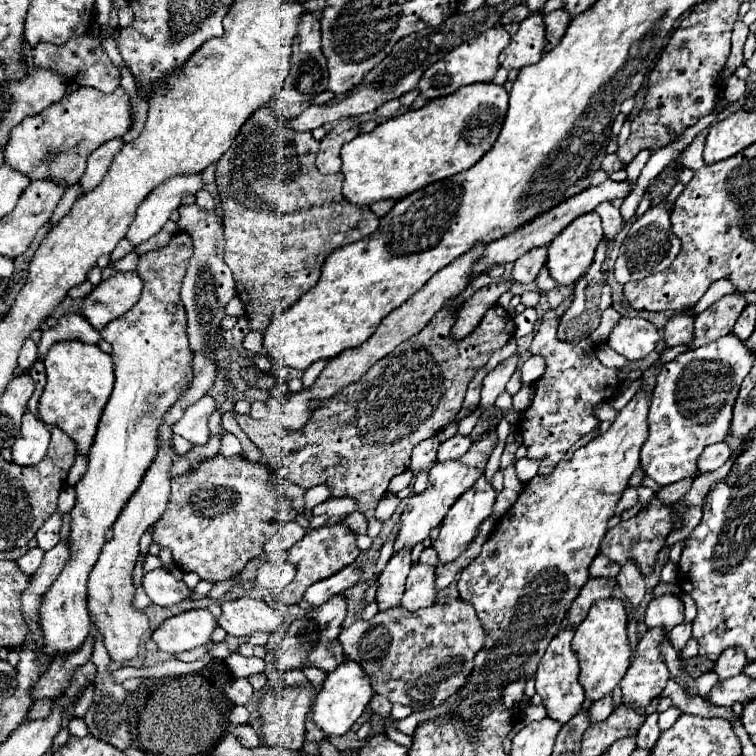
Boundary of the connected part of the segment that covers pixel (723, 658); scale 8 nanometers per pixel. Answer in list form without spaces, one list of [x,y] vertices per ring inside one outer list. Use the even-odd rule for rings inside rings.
[[[727,648],[715,662],[715,672],[719,674],[719,680],[725,680],[729,676],[741,674],[747,664],[747,656],[743,654],[743,648]]]

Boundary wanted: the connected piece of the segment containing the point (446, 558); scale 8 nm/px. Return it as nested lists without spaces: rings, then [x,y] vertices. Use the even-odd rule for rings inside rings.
[[[485,476],[479,478],[479,482],[475,482],[475,486],[471,490],[467,490],[461,500],[447,512],[443,524],[441,524],[441,534],[439,538],[433,542],[433,548],[439,556],[439,564],[449,564],[453,560],[457,560],[465,550],[467,546],[475,540],[477,532],[479,532],[479,526],[483,524],[483,520],[487,520],[493,512],[493,504],[495,504],[495,498],[497,498],[497,492],[493,490],[493,486],[485,480]]]

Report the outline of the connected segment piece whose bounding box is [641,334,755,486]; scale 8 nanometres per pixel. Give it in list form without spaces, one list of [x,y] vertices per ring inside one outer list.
[[[727,334],[721,340],[715,340],[703,348],[679,354],[671,364],[665,364],[657,376],[657,388],[653,392],[653,404],[649,410],[651,436],[647,444],[643,444],[641,452],[641,468],[649,478],[659,482],[661,486],[673,484],[687,476],[697,476],[697,458],[701,452],[715,442],[723,442],[729,434],[733,404],[739,392],[743,378],[753,368],[753,352],[741,342],[735,334]]]

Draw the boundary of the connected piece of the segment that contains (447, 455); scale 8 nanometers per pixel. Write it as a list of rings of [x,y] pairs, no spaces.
[[[455,434],[453,438],[449,438],[447,442],[443,442],[439,446],[439,454],[437,454],[437,460],[439,462],[445,462],[445,460],[451,460],[451,458],[461,458],[471,446],[471,438],[469,436],[463,436],[463,434]]]

